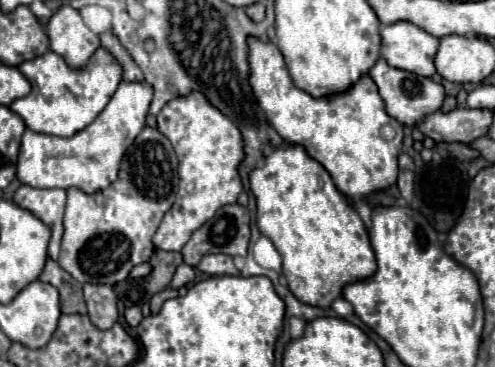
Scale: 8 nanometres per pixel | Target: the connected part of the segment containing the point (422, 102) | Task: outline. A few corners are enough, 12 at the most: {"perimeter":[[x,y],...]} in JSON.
{"perimeter":[[376,61],[386,113],[412,127],[443,105],[434,79]]}

